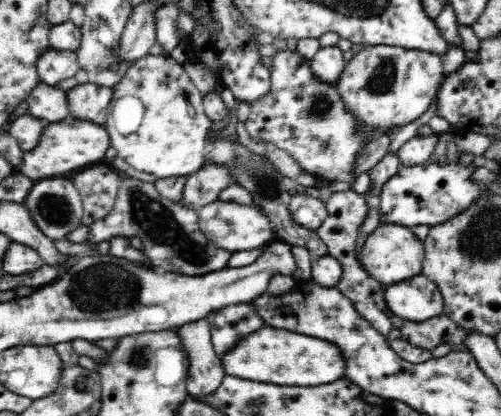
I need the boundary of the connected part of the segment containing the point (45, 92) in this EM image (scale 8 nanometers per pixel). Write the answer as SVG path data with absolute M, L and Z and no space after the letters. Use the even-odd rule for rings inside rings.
M40 83L33 88L26 102L29 113L46 124L65 120L70 115L66 91L58 85Z

